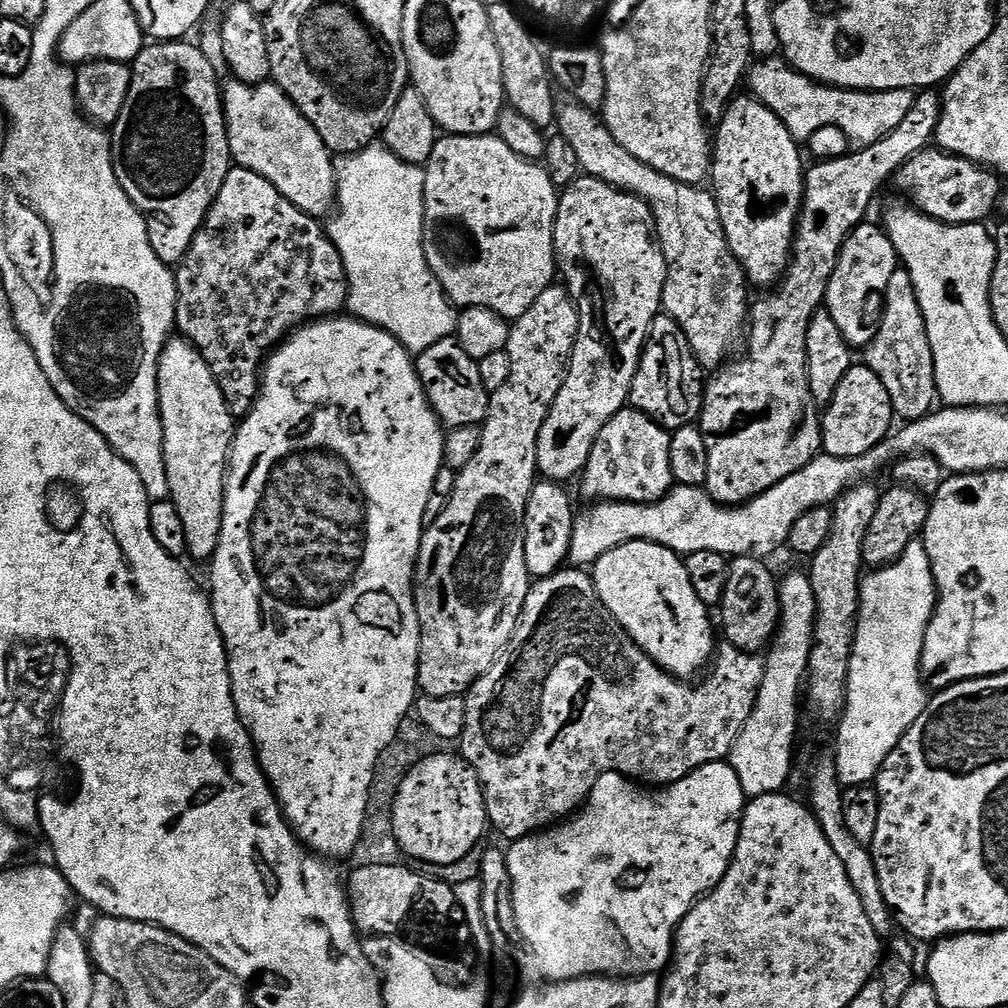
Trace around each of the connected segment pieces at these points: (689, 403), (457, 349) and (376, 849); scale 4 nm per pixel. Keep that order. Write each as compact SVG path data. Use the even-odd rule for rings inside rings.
M667 314L654 318L644 341L644 351L640 354L640 365L634 374L631 407L645 412L651 420L662 428L675 430L687 424L696 424L700 419L700 408L704 404L705 377L700 363L688 345L686 334Z
M459 340L434 342L430 350L415 357L416 372L424 387L426 398L445 429L462 426L483 425L488 417L488 398L490 393L482 386L482 374L478 374L478 363L462 350Z
M409 718L402 722L402 726L398 726L398 734L394 738L394 742L388 747L387 752L382 753L376 764L372 785L368 791L366 822L362 830L360 844L354 853L354 860L357 860L355 863L359 867L382 866L386 863L384 836L386 838L392 836L392 804L396 801L398 790L402 786L406 774L410 774L410 770L414 766L418 766L418 762L437 755L441 748L442 741L434 734L430 734L430 730L426 730L426 726L422 726L420 720Z

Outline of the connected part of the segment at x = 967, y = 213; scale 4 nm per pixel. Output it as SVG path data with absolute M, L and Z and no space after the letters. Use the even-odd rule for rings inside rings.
M929 146L914 154L914 158L910 158L898 169L894 177L895 184L898 191L905 192L913 200L909 201L923 215L943 224L959 226L987 221L987 216L995 210L1000 200L1002 180L981 165Z

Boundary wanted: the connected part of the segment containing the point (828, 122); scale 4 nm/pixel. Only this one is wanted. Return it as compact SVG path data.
M768 58L757 64L760 65L752 72L751 95L762 101L782 121L786 130L790 130L790 134L797 142L807 142L810 134L814 134L814 130L822 130L822 126L836 126L838 130L842 130L842 134L848 136L853 145L869 148L874 142L886 138L886 134L890 134L890 130L895 130L902 123L902 118L906 118L906 114L910 114L917 97L917 93L912 90L850 92L845 88L830 88L825 84L813 82L808 76L801 75L780 58Z

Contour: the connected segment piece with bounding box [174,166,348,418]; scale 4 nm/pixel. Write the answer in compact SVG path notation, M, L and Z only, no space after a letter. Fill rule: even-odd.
M233 166L226 174L226 182L222 182L222 190L218 190L218 198L213 202L208 217L204 219L204 225L198 230L190 250L180 261L174 275L176 278L175 327L179 335L190 341L202 354L202 358L208 363L214 378L220 384L222 394L226 398L226 406L236 418L247 416L255 404L262 379L262 369L273 349L293 330L309 322L335 317L339 313L336 311L339 308L343 309L348 302L348 275L334 242L328 237L325 225L317 217L308 216L301 208L291 204L266 178L239 166Z

